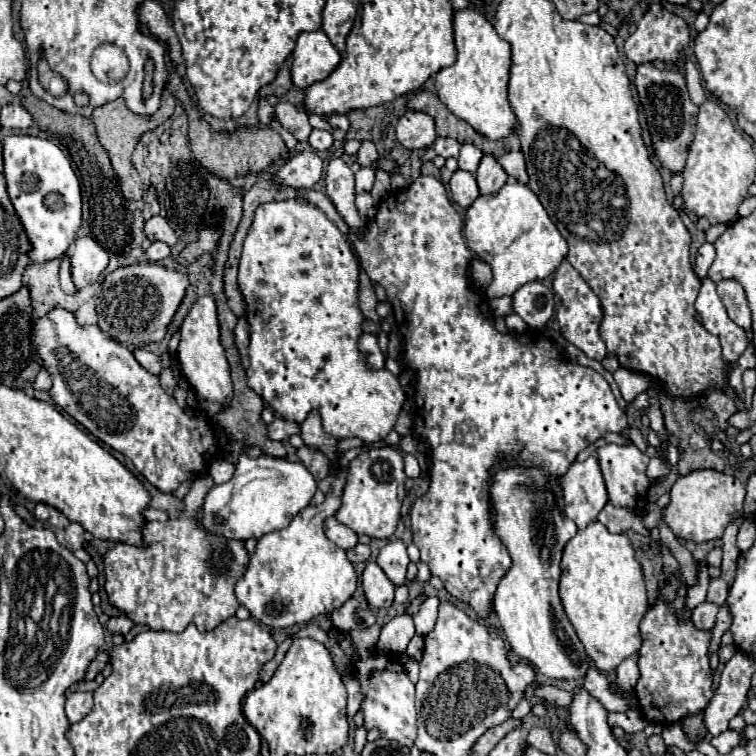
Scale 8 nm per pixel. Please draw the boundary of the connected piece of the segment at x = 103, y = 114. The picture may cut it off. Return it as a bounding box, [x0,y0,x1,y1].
[92,89,176,201]

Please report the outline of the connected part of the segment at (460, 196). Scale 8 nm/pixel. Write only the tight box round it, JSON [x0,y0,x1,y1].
[450,169,480,207]

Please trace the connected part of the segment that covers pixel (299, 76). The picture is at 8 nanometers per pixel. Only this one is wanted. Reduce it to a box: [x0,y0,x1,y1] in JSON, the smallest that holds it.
[292,31,340,89]

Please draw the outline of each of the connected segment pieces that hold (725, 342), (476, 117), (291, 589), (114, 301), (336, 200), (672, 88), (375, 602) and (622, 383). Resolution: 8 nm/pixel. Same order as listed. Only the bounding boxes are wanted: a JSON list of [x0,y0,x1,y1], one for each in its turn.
[[696,279,748,371],[436,9,518,139],[234,473,358,629],[96,263,188,347],[326,159,364,229],[634,63,698,173],[362,561,396,609],[618,367,650,401]]

